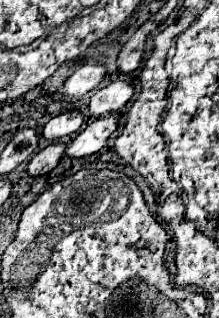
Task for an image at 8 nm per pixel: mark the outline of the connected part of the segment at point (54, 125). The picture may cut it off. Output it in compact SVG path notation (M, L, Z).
M68 111L68 113L56 115L56 117L52 117L52 119L44 125L42 137L48 139L48 141L60 139L60 137L64 137L64 135L70 135L70 133L78 131L82 123L84 123L84 117L82 117L78 111Z

